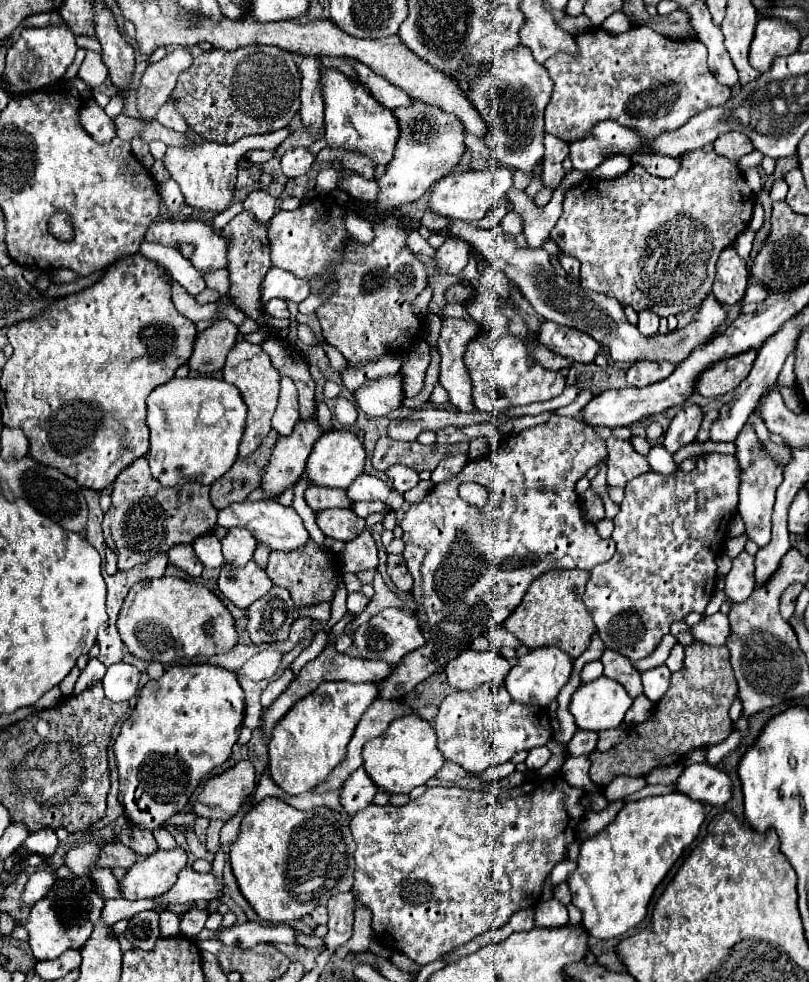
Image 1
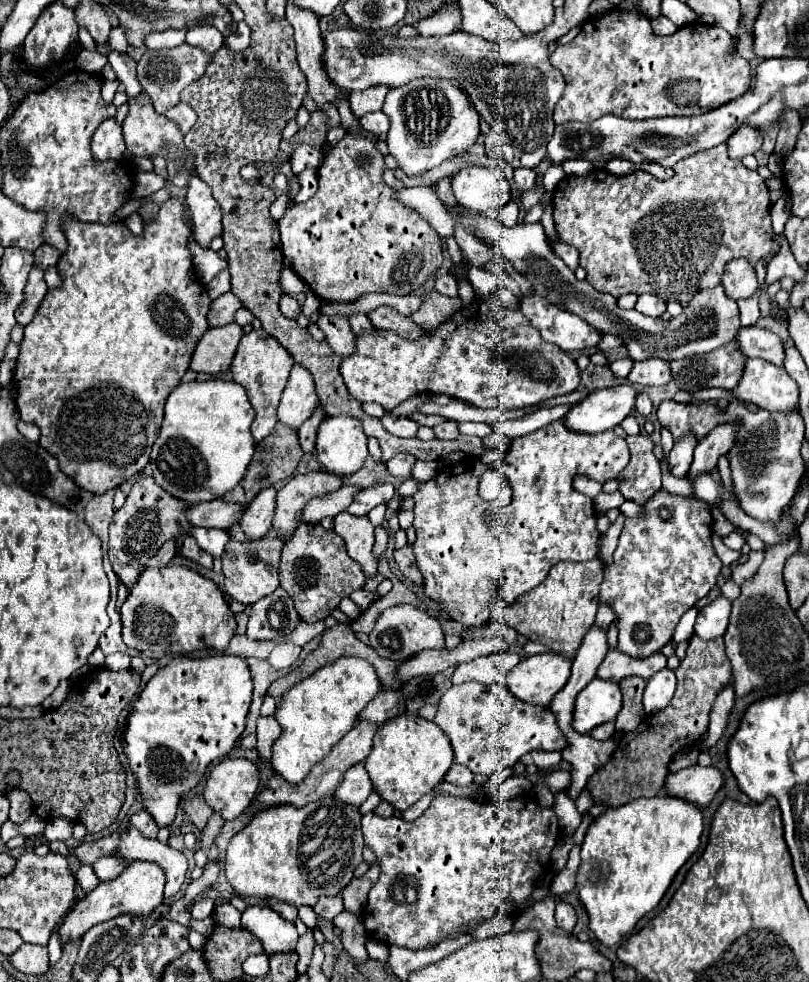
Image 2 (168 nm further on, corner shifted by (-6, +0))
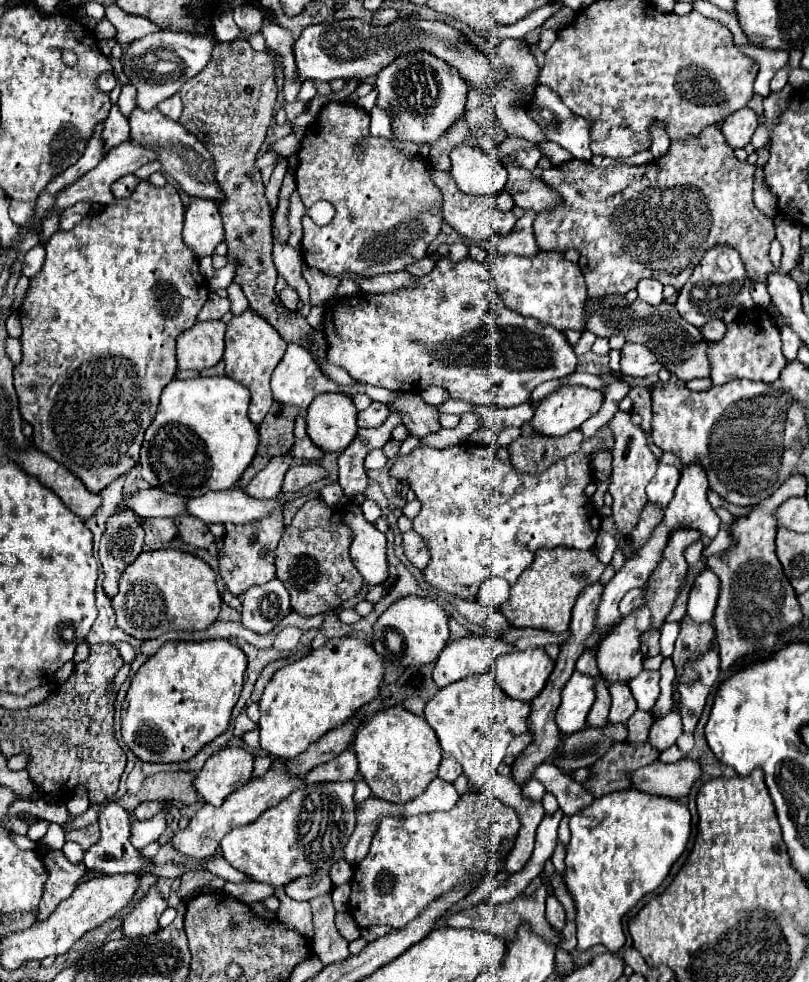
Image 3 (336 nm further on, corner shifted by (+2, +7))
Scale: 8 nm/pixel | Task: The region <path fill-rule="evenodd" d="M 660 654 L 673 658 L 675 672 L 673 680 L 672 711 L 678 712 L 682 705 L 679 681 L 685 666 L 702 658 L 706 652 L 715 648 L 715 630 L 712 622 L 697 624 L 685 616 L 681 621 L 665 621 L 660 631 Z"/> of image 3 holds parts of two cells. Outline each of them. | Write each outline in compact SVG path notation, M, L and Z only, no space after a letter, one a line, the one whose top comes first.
M689 616L681 619L680 631L675 641L674 652L671 655L675 672L677 672L672 687L672 711L678 712L682 705L679 681L685 671L685 666L702 658L706 652L714 649L715 645L715 630L712 622L697 624Z
M665 621L660 631L660 654L664 658L671 657L674 652L675 641L680 631L680 621Z

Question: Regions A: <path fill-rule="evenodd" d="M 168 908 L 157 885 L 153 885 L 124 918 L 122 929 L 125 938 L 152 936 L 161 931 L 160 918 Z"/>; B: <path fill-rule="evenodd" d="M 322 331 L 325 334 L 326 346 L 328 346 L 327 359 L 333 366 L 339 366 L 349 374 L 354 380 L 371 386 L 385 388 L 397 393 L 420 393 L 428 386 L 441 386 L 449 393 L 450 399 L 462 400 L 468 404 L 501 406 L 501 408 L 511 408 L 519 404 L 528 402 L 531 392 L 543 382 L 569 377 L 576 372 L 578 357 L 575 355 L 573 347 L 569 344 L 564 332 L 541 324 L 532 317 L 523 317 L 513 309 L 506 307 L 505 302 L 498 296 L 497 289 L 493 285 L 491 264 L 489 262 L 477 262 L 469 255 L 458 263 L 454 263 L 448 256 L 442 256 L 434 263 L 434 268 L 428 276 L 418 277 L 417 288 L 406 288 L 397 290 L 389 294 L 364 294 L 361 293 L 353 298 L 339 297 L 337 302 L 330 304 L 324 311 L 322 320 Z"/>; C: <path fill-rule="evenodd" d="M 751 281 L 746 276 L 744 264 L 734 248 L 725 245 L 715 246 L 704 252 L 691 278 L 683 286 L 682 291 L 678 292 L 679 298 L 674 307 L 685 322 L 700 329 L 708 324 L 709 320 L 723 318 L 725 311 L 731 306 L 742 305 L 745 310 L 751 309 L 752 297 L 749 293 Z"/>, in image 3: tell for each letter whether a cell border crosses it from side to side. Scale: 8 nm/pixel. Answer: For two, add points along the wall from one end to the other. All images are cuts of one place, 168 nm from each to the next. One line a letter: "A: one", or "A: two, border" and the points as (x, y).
A: one
B: one
C: one

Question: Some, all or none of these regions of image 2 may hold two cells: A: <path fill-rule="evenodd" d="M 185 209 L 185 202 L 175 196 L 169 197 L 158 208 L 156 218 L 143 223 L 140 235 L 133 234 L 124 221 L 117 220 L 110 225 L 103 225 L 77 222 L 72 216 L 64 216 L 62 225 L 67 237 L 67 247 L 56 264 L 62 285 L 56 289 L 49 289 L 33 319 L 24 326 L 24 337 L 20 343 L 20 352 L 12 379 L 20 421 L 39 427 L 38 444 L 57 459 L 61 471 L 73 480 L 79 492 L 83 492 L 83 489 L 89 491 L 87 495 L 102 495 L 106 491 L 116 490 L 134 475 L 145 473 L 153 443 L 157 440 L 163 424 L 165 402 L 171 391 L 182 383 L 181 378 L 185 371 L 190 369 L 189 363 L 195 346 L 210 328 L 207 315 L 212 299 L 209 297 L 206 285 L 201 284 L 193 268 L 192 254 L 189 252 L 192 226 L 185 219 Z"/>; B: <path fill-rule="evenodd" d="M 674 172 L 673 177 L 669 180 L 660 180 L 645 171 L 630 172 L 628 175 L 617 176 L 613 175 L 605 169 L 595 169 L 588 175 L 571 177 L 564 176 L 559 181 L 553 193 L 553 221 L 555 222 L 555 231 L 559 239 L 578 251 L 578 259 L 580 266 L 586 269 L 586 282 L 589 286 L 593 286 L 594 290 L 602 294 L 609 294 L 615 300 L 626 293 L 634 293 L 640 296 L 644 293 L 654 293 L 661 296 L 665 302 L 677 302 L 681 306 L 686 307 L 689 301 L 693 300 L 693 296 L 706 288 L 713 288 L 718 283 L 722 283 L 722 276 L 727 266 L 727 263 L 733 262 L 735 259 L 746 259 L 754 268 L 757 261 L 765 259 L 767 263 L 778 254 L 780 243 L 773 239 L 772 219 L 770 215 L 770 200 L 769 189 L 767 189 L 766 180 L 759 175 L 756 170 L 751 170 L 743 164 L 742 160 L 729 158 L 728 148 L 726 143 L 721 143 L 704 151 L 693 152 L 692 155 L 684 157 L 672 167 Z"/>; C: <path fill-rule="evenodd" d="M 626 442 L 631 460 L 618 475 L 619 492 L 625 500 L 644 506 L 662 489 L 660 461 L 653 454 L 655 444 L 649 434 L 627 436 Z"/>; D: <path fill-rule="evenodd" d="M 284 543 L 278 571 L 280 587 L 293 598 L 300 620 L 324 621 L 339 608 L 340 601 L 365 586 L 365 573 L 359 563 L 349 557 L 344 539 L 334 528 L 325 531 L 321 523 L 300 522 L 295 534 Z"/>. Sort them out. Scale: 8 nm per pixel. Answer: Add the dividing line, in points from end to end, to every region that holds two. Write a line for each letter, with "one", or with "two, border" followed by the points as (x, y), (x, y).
A: one
B: one
C: one
D: one

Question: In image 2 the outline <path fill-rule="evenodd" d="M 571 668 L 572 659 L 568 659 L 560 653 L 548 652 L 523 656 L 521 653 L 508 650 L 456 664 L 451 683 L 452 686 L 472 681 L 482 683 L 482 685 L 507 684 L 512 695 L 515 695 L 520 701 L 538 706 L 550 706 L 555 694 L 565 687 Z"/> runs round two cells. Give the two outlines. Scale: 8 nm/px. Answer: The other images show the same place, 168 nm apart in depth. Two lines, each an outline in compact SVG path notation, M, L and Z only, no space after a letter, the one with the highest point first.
M508 650L456 664L451 677L452 686L472 681L482 685L506 684L507 674L521 661L522 657L521 653Z
M548 652L523 656L507 674L507 688L517 699L538 706L550 706L555 694L565 687L572 659Z

